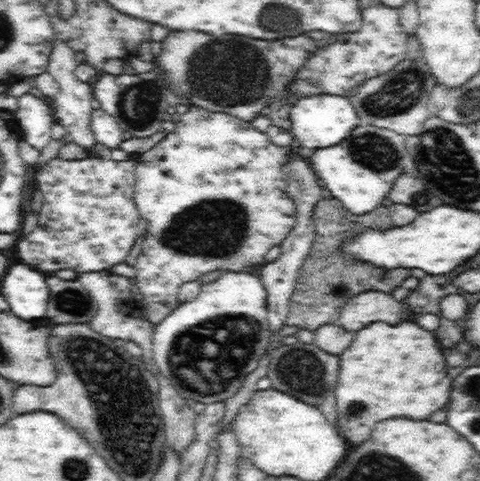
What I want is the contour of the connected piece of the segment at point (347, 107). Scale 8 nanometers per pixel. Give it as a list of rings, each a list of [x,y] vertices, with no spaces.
[[[315,94],[294,99],[289,104],[289,133],[296,145],[307,149],[323,149],[341,143],[357,126],[360,125],[356,109],[346,96]]]

